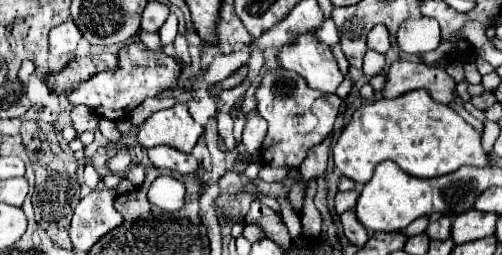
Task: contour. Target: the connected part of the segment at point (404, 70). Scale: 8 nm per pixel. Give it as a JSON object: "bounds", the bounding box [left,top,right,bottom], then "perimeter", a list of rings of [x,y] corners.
{"bounds":[384,62,456,104],"perimeter":[[[394,62],[388,70],[384,96],[396,98],[416,88],[428,90],[430,96],[442,104],[452,104],[456,100],[456,82],[452,76],[446,74],[446,70],[426,66],[420,62]]]}

